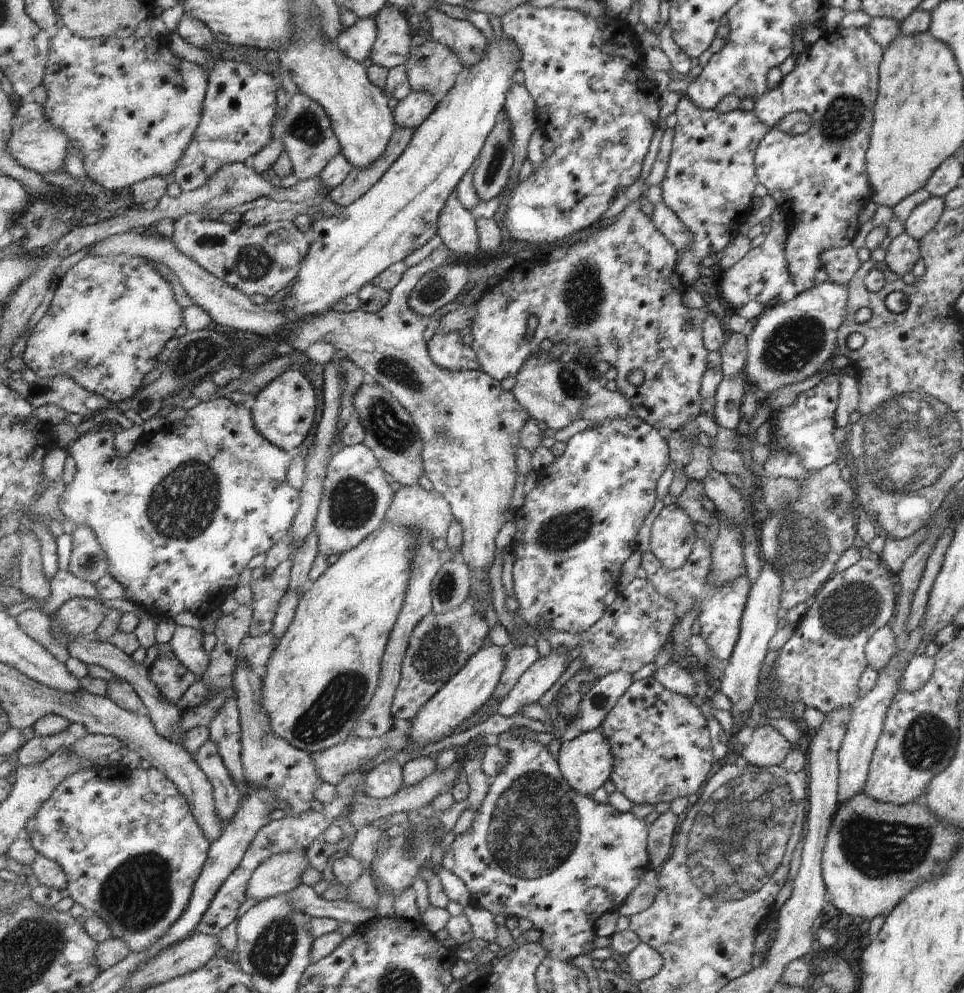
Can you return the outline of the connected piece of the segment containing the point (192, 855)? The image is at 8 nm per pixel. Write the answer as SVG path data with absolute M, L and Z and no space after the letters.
M116 764L107 770L101 768L101 770L81 771L70 776L57 787L48 802L29 819L26 830L30 834L35 850L38 850L39 854L57 861L64 868L69 879L68 894L72 900L101 917L111 927L113 937L125 941L133 953L149 951L155 943L172 930L172 926L188 910L197 879L200 878L205 863L208 862L208 852L211 847L210 840L197 822L184 793L164 772L153 766L144 770L140 768L130 770L126 765Z

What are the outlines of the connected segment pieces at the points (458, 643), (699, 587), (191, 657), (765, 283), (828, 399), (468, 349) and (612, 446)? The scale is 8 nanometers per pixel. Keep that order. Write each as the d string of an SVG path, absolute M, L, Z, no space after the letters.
M471 593L457 609L440 615L431 612L415 627L402 662L402 679L394 696L392 711L396 718L408 721L414 719L420 708L461 672L472 656L484 647L489 624L485 617L482 618L481 611L476 607L477 603Z
M710 535L706 539L697 539L692 555L680 569L669 572L657 572L653 584L664 595L676 600L678 618L689 612L695 613L700 622L700 635L708 646L711 655L720 661L730 658L740 636L740 623L747 604L751 584L746 577L737 577L721 586L709 587L707 573L710 565Z
M177 625L169 643L172 646L171 652L175 653L181 662L198 676L199 681L203 682L210 663L210 655L207 655L203 648L203 631Z
M777 208L769 217L769 232L763 242L756 248L749 249L739 262L736 262L718 276L721 285L721 296L732 306L740 308L743 304L755 300L759 304L768 306L778 301L777 294L787 279L789 273L784 259L784 242L786 237L786 221L784 214Z
M827 371L818 384L799 393L788 407L781 408L778 425L771 429L772 434L780 438L781 449L794 454L806 471L816 471L828 464L838 463L845 451L833 439L833 431L836 429L833 416L837 406L839 377L837 372Z
M436 329L428 341L432 359L442 367L452 371L479 370L480 362L477 353L471 346L463 344L459 331L445 332Z
M627 415L592 421L568 440L562 457L535 472L537 486L517 512L517 532L509 548L514 554L513 589L526 624L541 635L547 628L577 634L587 632L603 618L607 608L604 600L609 592L617 590L623 567L637 550L639 528L657 504L657 480L671 459L672 449L661 430Z

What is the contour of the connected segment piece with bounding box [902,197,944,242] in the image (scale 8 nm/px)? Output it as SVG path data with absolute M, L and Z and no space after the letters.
M931 197L914 206L909 216L902 222L904 231L918 242L935 226L943 209L944 202L940 197Z

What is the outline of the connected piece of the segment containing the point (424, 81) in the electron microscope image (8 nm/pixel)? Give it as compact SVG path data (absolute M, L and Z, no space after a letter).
M430 37L422 45L413 48L405 66L413 91L440 97L452 91L464 67L453 49Z

